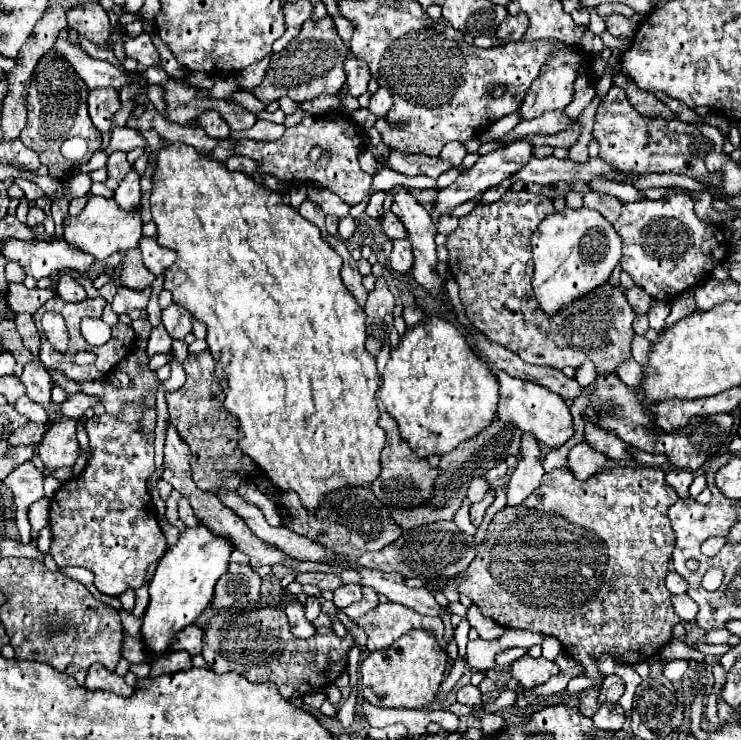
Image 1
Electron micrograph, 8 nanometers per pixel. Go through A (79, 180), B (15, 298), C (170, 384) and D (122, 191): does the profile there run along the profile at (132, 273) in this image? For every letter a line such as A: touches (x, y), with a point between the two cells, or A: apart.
A: apart
B: apart
C: apart
D: apart

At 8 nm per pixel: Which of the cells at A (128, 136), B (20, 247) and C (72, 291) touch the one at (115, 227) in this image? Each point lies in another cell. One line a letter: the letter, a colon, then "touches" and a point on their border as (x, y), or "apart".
A: apart
B: touches (79, 249)
C: apart

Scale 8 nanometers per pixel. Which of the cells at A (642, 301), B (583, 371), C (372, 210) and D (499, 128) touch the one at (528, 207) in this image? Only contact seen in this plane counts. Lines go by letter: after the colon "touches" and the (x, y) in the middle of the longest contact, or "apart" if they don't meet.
A: touches (628, 302)
B: touches (592, 363)
C: apart
D: apart

